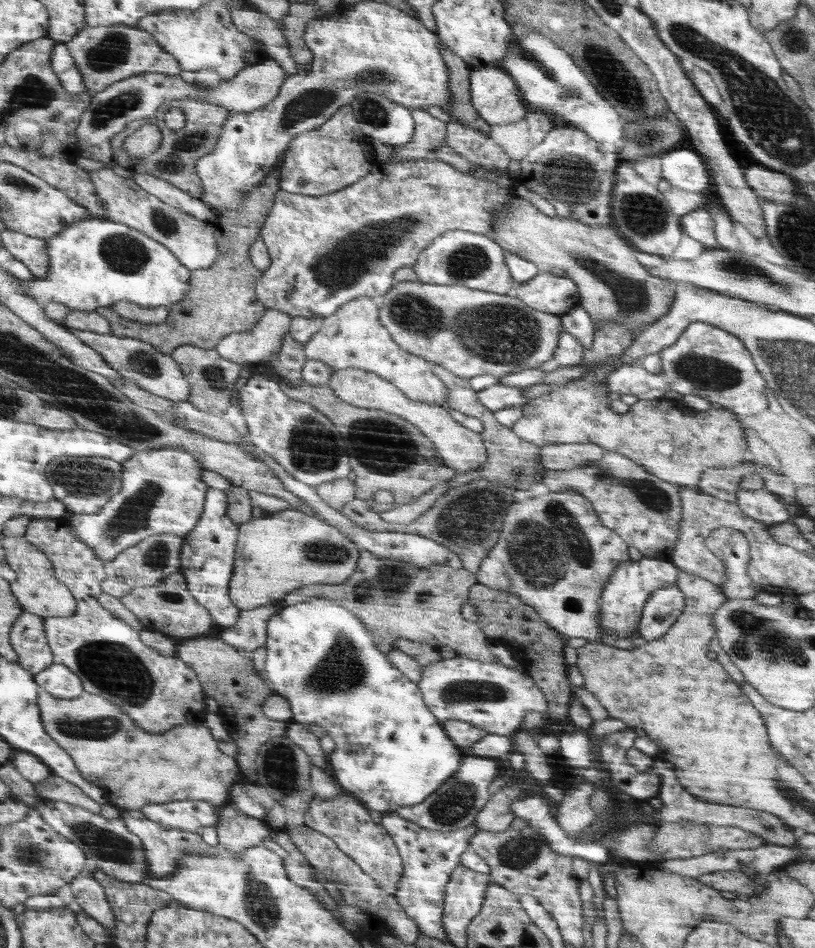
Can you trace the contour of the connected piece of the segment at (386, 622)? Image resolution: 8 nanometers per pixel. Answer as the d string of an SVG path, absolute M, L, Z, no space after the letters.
M370 551L360 552L360 563L356 572L348 580L337 585L305 586L294 590L285 598L288 606L294 606L301 602L312 600L313 598L325 598L342 605L345 609L352 611L370 630L374 642L382 652L394 650L394 642L399 637L404 640L413 640L420 644L428 644L436 649L440 646L449 646L458 652L458 655L471 659L478 659L480 662L498 661L486 648L485 631L477 622L466 622L460 616L462 604L468 600L468 590L470 586L476 584L476 576L472 571L464 567L455 569L446 565L432 565L429 567L417 567L396 559L378 557Z

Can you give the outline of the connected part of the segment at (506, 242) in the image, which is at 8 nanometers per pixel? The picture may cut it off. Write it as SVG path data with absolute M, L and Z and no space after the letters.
M517 196L486 235L506 251L541 268L561 267L577 284L580 305L593 318L595 327L592 346L583 352L581 364L619 358L646 326L665 316L673 303L674 284L650 274L636 259L639 251L617 233L612 222L592 227L563 216L548 217Z

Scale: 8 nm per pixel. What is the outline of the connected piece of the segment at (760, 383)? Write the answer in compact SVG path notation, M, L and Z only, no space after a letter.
M691 322L685 332L677 338L677 341L673 345L665 346L658 355L662 363L659 373L648 374L644 368L640 367L640 364L622 365L611 372L606 380L599 382L600 386L615 394L634 395L639 400L664 397L664 394L648 394L644 390L646 386L654 388L654 390L668 391L668 388L670 388L670 391L680 392L682 396L695 395L714 403L714 405L731 409L734 414L746 414L746 416L762 412L762 410L768 408L768 398L764 394L764 376L757 369L752 354L746 350L745 343L736 334L730 334L728 331L722 330L721 327L707 322Z

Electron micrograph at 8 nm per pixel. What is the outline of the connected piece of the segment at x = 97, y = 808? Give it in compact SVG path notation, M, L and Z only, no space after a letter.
M53 773L47 780L35 784L42 798L52 801L71 802L88 810L102 814L102 803L96 802L89 794L86 794L77 784Z

